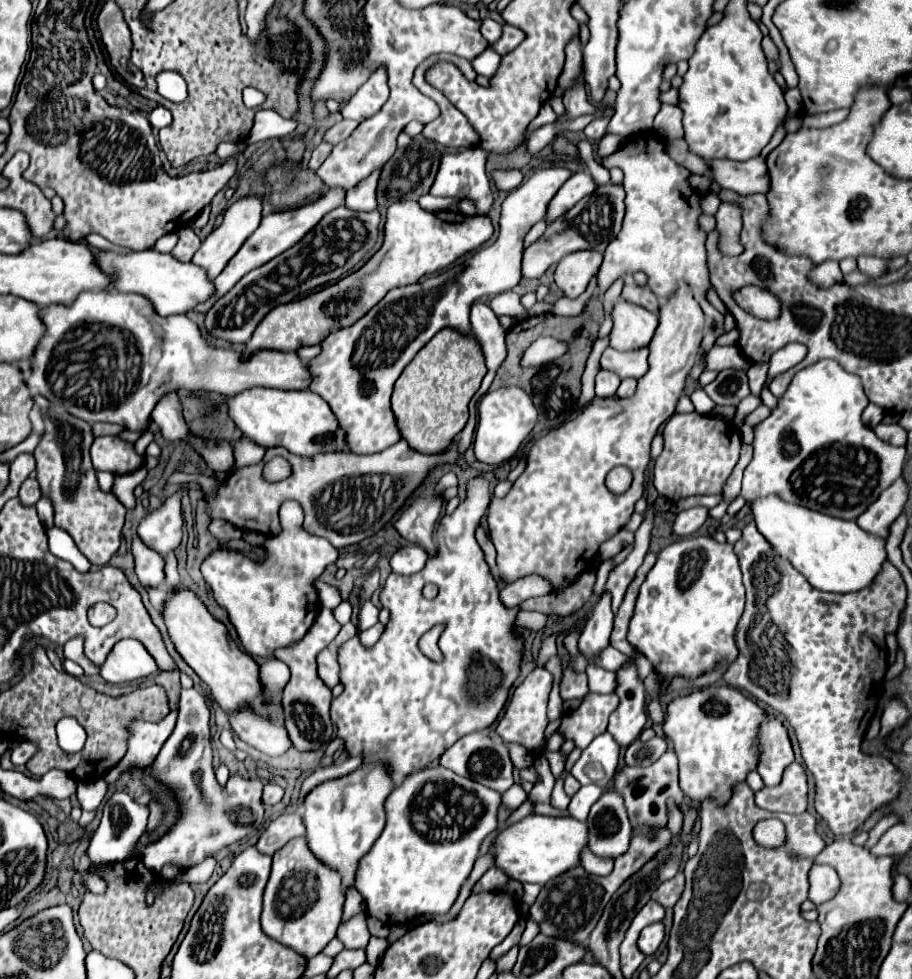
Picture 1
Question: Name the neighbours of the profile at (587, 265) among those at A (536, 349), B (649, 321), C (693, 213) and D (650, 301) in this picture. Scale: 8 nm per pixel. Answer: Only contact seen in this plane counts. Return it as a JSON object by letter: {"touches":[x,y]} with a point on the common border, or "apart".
{"A":"apart","B":"apart","C":{"touches":[600,264]},"D":"apart"}

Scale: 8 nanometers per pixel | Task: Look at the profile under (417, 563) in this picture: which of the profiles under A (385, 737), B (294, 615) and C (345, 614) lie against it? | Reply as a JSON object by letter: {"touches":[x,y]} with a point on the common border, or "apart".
{"A":{"touches":[412,574]},"B":"apart","C":"apart"}

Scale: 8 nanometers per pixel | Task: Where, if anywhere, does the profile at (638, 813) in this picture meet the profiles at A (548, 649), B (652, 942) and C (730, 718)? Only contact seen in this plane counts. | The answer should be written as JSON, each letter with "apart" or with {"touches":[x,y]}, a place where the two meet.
{"A":"apart","B":"apart","C":{"touches":[677,771]}}

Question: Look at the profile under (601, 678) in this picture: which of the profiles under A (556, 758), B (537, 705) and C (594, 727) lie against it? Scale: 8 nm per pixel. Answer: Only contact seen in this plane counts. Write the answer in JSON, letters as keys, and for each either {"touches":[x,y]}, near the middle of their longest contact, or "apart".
{"A":"apart","B":"apart","C":{"touches":[600,693]}}

